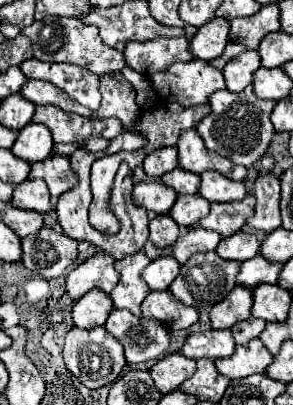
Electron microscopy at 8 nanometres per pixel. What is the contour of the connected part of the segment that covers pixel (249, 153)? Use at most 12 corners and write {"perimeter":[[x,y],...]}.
{"perimeter":[[215,91],[199,121],[207,149],[247,169],[273,139],[275,103]]}

